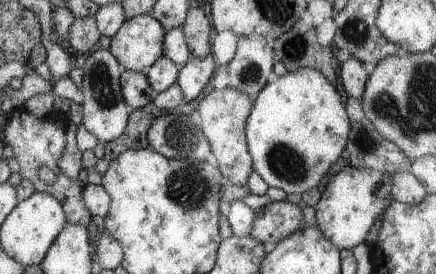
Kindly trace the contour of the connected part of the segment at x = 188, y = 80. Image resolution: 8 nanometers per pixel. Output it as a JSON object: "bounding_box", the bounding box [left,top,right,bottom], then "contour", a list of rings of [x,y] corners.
{"bounding_box":[177,54,216,103],"contour":[[[210,54],[200,58],[191,56],[188,62],[180,67],[177,83],[184,93],[185,103],[194,100],[204,90],[204,86],[214,74],[216,65],[214,57]]]}

